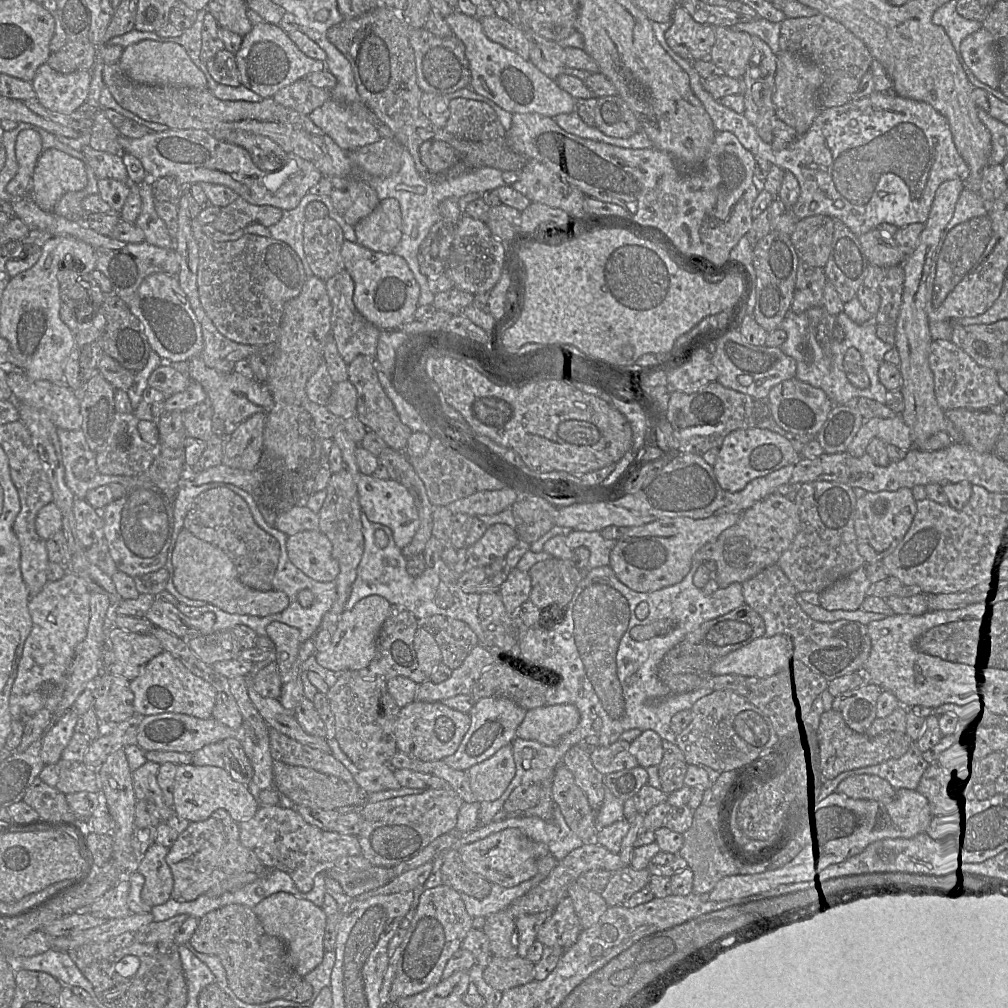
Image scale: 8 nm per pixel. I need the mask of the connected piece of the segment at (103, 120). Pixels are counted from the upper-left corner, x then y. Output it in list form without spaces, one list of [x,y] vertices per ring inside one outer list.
[[[97,108],[93,116],[90,146],[97,151],[108,152],[122,158],[125,152],[118,142],[119,135],[118,128],[108,119],[104,109]]]

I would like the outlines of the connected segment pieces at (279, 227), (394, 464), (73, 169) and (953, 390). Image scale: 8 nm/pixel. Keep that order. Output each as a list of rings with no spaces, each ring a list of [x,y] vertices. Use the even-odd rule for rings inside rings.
[[[307,193],[301,199],[297,207],[290,210],[284,210],[281,219],[270,229],[271,237],[287,243],[296,251],[305,267],[307,279],[314,274],[305,257],[303,231],[306,222],[305,208],[312,201],[321,201],[326,205],[328,216],[340,225],[343,230],[344,239],[350,242],[357,241],[354,226],[347,224],[338,214],[330,196]]]
[[[386,447],[377,457],[379,463],[386,467],[389,478],[399,482],[410,491],[418,509],[419,528],[410,544],[402,549],[402,553],[407,559],[422,554],[432,537],[433,505],[429,500],[425,486],[409,463],[404,451],[396,451]]]
[[[55,148],[44,150],[32,176],[31,199],[47,212],[68,192],[80,191],[87,185],[85,163]]]
[[[933,340],[929,364],[934,374],[935,393],[940,406],[946,411],[954,408],[987,410],[999,405],[1007,396],[998,382],[998,372],[979,365],[951,340]]]

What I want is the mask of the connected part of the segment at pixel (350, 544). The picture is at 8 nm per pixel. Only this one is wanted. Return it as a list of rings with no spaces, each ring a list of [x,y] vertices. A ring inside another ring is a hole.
[[[345,429],[334,434],[332,441],[342,452],[342,468],[332,474],[326,491],[325,501],[318,512],[319,530],[325,534],[332,543],[333,557],[337,560],[340,573],[336,580],[337,599],[331,609],[324,615],[319,629],[333,630],[345,611],[345,605],[349,599],[353,584],[357,578],[358,567],[364,553],[364,536],[362,531],[362,509],[359,502],[357,483],[362,474],[356,463],[355,452],[357,444]]]

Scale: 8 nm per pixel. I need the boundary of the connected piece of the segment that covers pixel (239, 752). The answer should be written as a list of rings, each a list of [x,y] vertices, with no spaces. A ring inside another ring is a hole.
[[[231,737],[216,743],[220,743],[223,747],[224,769],[235,781],[248,786],[254,770],[239,738]]]

